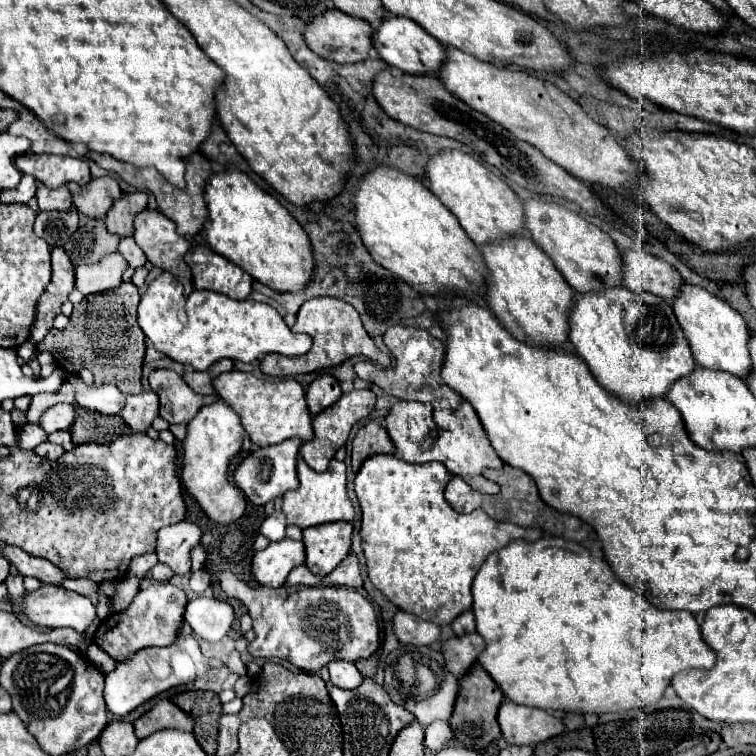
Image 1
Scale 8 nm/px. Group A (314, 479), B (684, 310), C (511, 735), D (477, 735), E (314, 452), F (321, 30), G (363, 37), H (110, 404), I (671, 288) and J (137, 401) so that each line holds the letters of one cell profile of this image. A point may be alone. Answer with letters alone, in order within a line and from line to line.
A
B
C
D
E
F G
H
I
J

